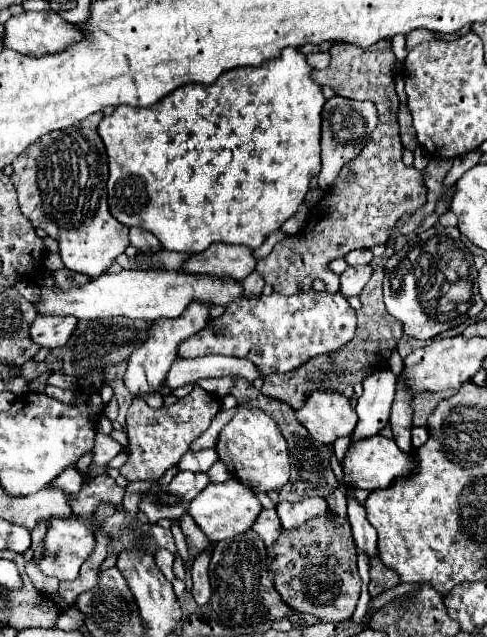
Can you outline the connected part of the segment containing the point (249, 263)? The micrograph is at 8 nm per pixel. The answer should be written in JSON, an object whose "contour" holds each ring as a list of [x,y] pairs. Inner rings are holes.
{"contour":[[[210,245],[210,249],[190,255],[182,271],[184,273],[222,273],[238,281],[248,277],[256,267],[252,249],[242,249],[242,245]]]}

